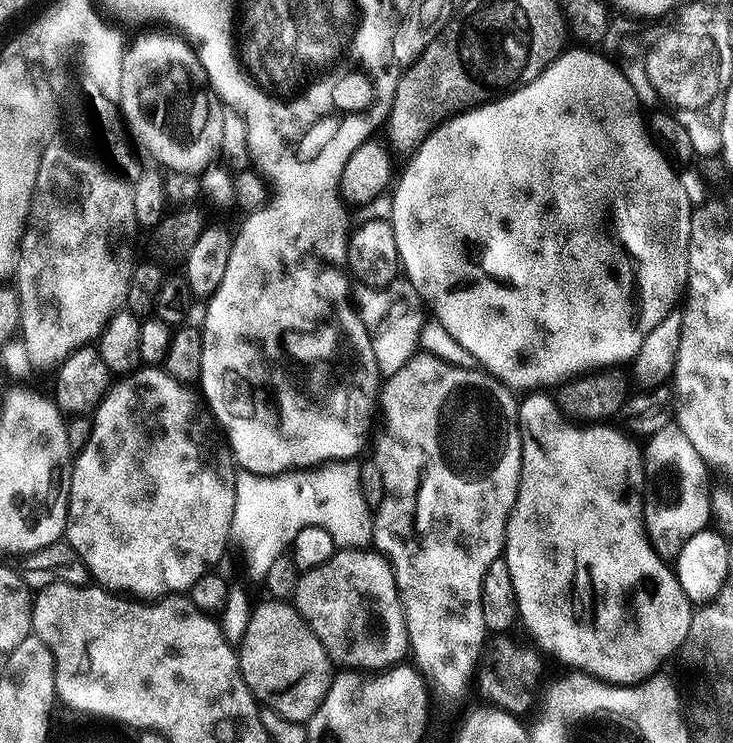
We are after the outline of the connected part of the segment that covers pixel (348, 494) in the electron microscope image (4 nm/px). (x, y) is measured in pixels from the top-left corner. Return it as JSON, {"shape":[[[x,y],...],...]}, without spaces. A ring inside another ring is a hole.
{"shape":[[[329,462],[311,470],[293,470],[278,476],[256,476],[243,470],[236,472],[236,497],[231,539],[240,543],[248,559],[248,572],[263,581],[274,558],[291,549],[298,530],[318,526],[334,538],[337,549],[360,550],[373,543],[373,509],[362,498],[360,464]]]}

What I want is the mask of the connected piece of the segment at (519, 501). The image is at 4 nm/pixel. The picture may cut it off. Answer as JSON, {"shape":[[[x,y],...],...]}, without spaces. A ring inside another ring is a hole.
{"shape":[[[528,394],[525,400],[521,399],[518,404],[518,420],[522,425],[522,443],[520,449],[522,450],[522,460],[524,461],[524,470],[520,474],[520,489],[516,495],[516,501],[512,508],[512,513],[508,519],[508,529],[504,535],[504,551],[502,553],[502,559],[508,564],[508,569],[510,570],[510,578],[514,578],[514,594],[516,595],[516,610],[518,613],[519,623],[525,624],[528,627],[528,632],[537,640],[535,643],[538,645],[539,651],[541,653],[553,656],[556,660],[561,660],[564,664],[569,664],[569,669],[585,673],[589,676],[593,676],[595,680],[603,680],[605,684],[618,684],[621,686],[631,686],[633,684],[639,684],[641,680],[648,679],[649,676],[657,675],[660,663],[671,654],[675,648],[683,649],[686,644],[686,633],[690,630],[690,622],[692,621],[692,614],[694,611],[694,605],[690,601],[685,600],[684,591],[682,586],[676,583],[675,575],[670,574],[661,564],[659,559],[654,558],[654,553],[652,550],[652,545],[646,542],[646,533],[644,531],[644,496],[642,495],[641,489],[645,487],[646,477],[644,474],[644,462],[639,456],[641,453],[641,445],[636,443],[628,448],[626,440],[630,438],[627,431],[622,430],[620,434],[616,432],[603,432],[605,425],[603,423],[591,425],[590,430],[582,430],[579,423],[573,422],[567,419],[563,412],[559,411],[556,406],[556,401],[551,395],[548,394]]]}

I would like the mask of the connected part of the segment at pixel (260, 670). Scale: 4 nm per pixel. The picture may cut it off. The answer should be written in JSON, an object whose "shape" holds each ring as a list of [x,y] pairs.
{"shape":[[[268,598],[265,601],[265,604],[257,603],[253,607],[246,634],[239,642],[240,673],[248,689],[263,707],[272,708],[282,714],[282,718],[304,724],[312,719],[318,706],[322,706],[332,685],[334,665],[328,657],[328,651],[324,649],[314,630],[310,630],[308,623],[301,618],[300,611],[295,606],[283,600]]]}

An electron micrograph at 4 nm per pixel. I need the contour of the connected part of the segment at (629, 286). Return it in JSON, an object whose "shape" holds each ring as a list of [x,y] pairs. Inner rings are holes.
{"shape":[[[575,47],[561,52],[556,61],[546,66],[546,70],[530,83],[491,100],[489,104],[452,116],[429,132],[419,148],[411,153],[409,160],[412,161],[405,166],[401,176],[399,173],[390,192],[390,223],[403,275],[412,283],[436,321],[446,326],[450,335],[470,350],[473,361],[487,375],[495,376],[501,384],[513,390],[548,390],[548,387],[559,386],[593,370],[631,361],[638,354],[646,334],[650,334],[650,330],[654,330],[654,326],[677,307],[688,283],[688,245],[685,233],[680,233],[680,220],[687,221],[694,208],[688,203],[686,190],[682,190],[677,169],[672,169],[673,161],[657,148],[652,139],[645,117],[640,117],[641,105],[623,71],[617,65],[615,68],[606,57],[599,56],[596,53],[599,51]]]}

